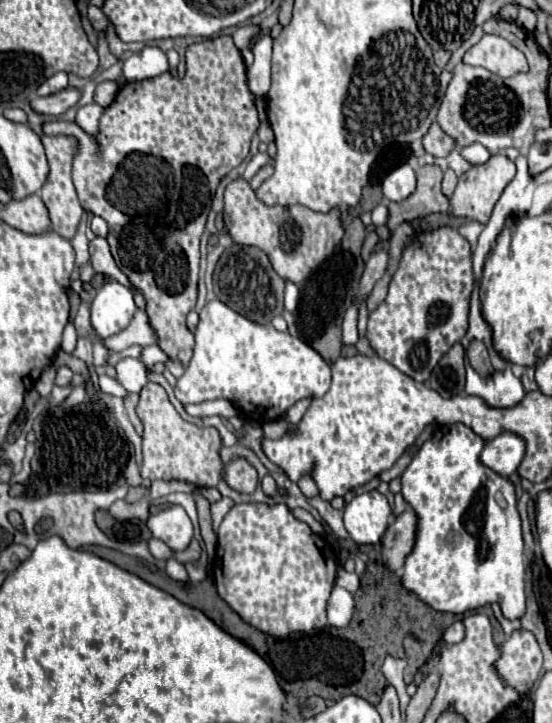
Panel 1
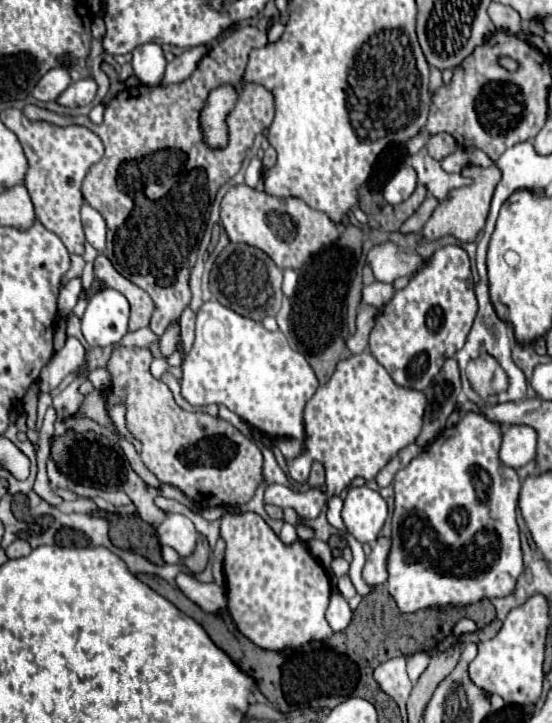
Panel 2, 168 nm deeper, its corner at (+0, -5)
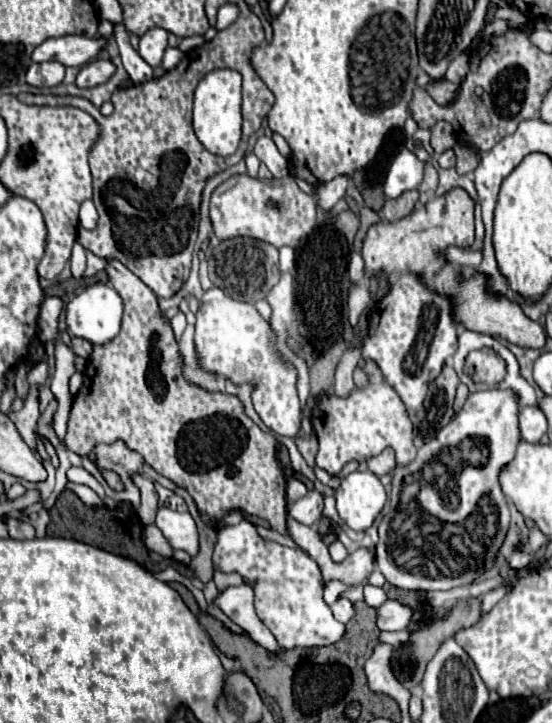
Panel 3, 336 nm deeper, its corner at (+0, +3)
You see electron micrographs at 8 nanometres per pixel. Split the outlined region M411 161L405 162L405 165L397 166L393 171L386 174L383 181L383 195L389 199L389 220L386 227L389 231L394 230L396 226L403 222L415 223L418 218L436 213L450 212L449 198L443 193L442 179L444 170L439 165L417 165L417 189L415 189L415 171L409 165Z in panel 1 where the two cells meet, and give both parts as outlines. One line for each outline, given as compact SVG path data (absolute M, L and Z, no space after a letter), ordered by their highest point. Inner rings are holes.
M407 161L405 165L397 166L382 179L382 194L389 199L388 202L404 201L414 193L415 171L411 169L410 162Z
M417 165L417 189L404 201L388 202L389 231L403 222L415 223L418 218L436 213L450 212L449 198L443 193L444 170L439 165Z

